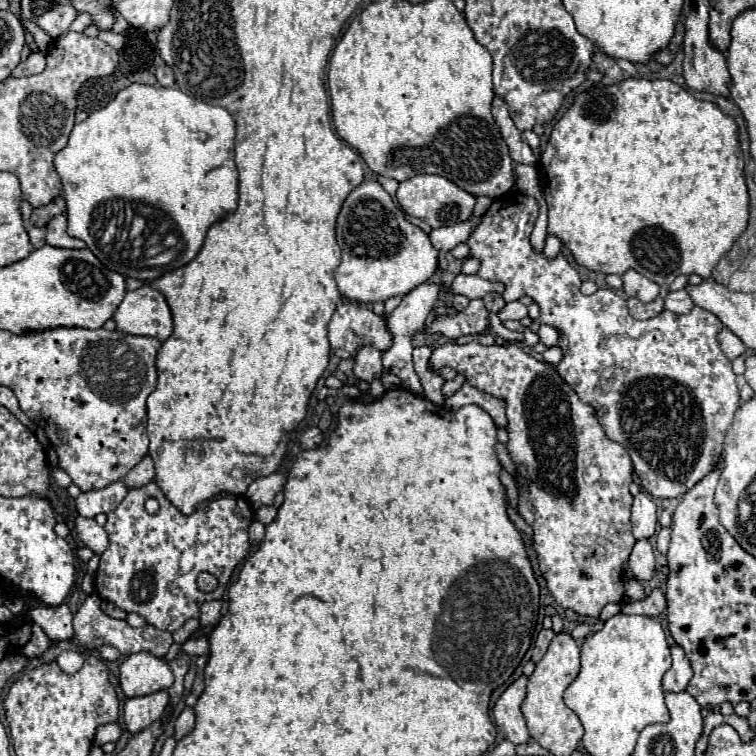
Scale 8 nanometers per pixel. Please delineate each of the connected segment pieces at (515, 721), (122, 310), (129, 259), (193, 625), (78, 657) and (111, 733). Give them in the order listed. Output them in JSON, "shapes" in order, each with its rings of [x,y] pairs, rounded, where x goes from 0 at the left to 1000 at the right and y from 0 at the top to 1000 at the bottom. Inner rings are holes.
{"shapes":[[[[687,894],[660,921],[660,926],[652,934],[652,950],[657,963],[679,984],[694,984],[700,979],[700,966],[694,958],[694,947],[689,942],[689,931],[694,921],[697,921],[697,894]]],[[[200,376],[168,386],[152,410],[149,423],[155,426],[155,437],[163,442],[202,444],[213,452],[218,452],[229,439],[229,421],[221,397]]],[[[173,111],[139,143],[99,164],[89,193],[73,206],[73,225],[83,241],[83,262],[86,267],[91,265],[91,312],[110,317],[144,357],[189,373],[202,373],[218,360],[250,349],[266,331],[274,304],[313,278],[308,196],[311,159],[298,143],[276,140],[237,116]],[[165,267],[189,267],[205,278],[221,278],[226,310],[231,310],[237,320],[205,341],[192,341],[187,331],[168,331],[171,323],[165,320],[165,310],[160,310],[165,288],[157,286]]],[[[250,820],[250,823],[245,823],[245,825],[229,839],[229,847],[231,847],[234,852],[242,852],[242,849],[247,849],[250,841],[253,841],[258,833],[263,833],[263,831],[266,831],[263,820]]],[[[86,860],[86,862],[81,862],[75,868],[75,878],[78,878],[78,884],[83,889],[97,892],[97,889],[102,889],[110,881],[110,865],[104,865],[99,860]]],[[[139,958],[128,963],[126,971],[126,984],[142,984],[142,981],[155,981],[160,976],[160,960],[157,958]]]]}

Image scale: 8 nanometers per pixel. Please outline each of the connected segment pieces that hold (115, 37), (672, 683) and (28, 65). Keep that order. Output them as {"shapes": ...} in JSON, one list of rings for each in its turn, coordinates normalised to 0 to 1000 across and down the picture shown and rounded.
{"shapes":[[[[131,40],[128,50],[136,53],[136,56],[142,56],[144,61],[149,61],[155,66],[160,66],[163,58],[165,58],[165,48],[163,45],[152,45],[152,42],[144,42],[144,40]]],[[[896,852],[888,857],[888,868],[890,868],[890,881],[877,894],[877,913],[880,915],[903,915],[917,894],[917,886],[903,860]]],[[[41,71],[30,85],[28,85],[28,90],[30,90],[30,101],[44,101],[44,98],[52,98],[52,95],[57,95],[60,93],[60,74],[57,71]]]]}

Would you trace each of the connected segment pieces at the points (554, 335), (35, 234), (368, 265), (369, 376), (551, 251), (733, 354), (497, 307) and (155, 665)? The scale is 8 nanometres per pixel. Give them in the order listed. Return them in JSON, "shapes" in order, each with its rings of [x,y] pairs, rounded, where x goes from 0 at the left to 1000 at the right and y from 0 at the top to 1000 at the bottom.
{"shapes":[[[[716,429],[713,431],[713,447],[718,455],[724,458],[737,458],[739,452],[739,437],[734,431],[726,431],[726,429]]],[[[41,299],[36,307],[38,307],[38,317],[41,317],[44,328],[60,325],[60,302],[57,299]]],[[[483,238],[459,259],[446,286],[446,323],[451,325],[454,341],[443,357],[443,370],[446,370],[448,386],[459,397],[509,399],[517,392],[533,392],[549,378],[565,373],[578,357],[578,331],[573,328],[567,312],[557,302],[546,299],[544,294],[533,288],[520,262],[509,254],[504,241],[499,238]]],[[[480,458],[470,474],[470,497],[483,505],[501,503],[507,497],[507,481],[504,481],[504,466],[493,458]]],[[[726,310],[726,312],[721,315],[721,328],[718,328],[721,339],[724,339],[724,341],[731,341],[731,339],[739,336],[739,331],[742,331],[742,317],[737,317],[737,312]]],[[[956,434],[956,437],[951,439],[948,450],[951,450],[951,460],[959,466],[959,471],[962,471],[964,476],[972,476],[975,471],[980,471],[980,468],[988,463],[988,460],[983,458],[983,452],[980,452],[967,437],[962,437],[962,434]]],[[[647,389],[647,392],[639,392],[639,397],[642,397],[644,410],[652,415],[660,415],[668,407],[668,397],[663,389]]],[[[194,862],[173,865],[160,878],[157,905],[168,923],[194,921],[210,913],[221,913],[229,907],[229,902],[231,894],[226,889],[226,881],[218,873],[205,870],[202,865]]]]}

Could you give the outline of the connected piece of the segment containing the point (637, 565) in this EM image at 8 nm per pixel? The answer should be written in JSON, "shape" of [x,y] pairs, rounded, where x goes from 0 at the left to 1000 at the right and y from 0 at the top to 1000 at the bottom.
{"shape":[[[843,714],[835,735],[832,735],[835,757],[843,767],[861,767],[866,757],[866,735],[858,714]]]}

